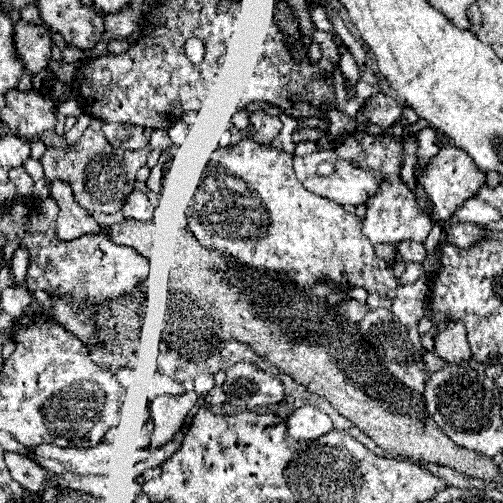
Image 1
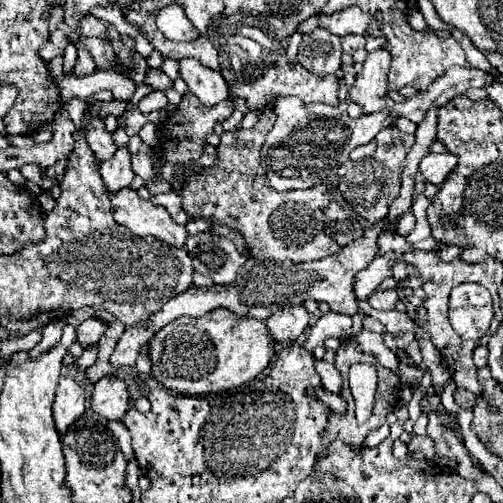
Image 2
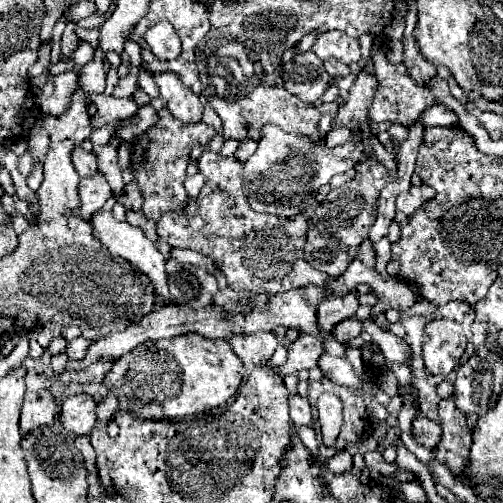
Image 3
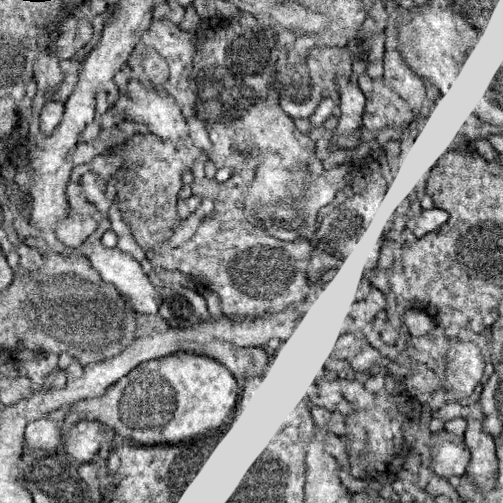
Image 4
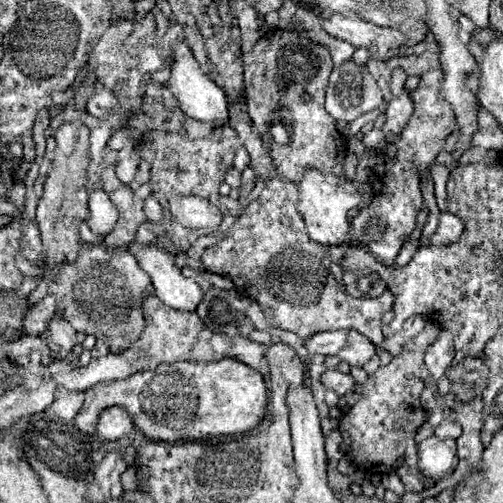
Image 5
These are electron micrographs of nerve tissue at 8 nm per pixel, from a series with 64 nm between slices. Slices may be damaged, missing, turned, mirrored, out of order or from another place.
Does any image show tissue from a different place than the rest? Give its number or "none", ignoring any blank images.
1

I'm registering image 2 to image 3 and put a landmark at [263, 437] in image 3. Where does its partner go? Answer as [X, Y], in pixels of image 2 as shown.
[298, 410]

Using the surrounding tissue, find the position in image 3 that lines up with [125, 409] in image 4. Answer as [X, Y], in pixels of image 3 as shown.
[127, 384]

